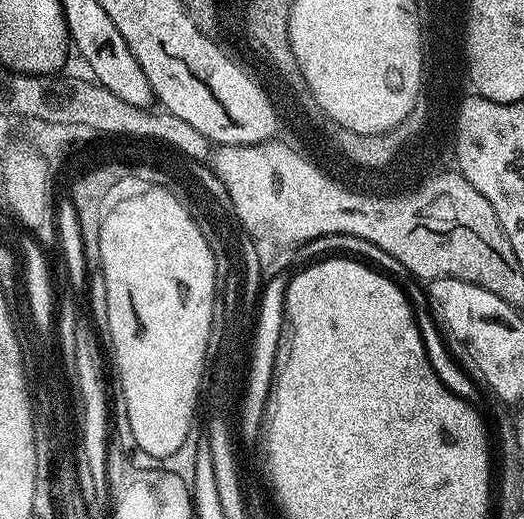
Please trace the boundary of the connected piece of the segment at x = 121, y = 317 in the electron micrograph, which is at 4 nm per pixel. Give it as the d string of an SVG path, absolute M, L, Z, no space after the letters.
M163 189L160 192L151 192L151 196L141 200L131 200L131 204L126 204L123 202L123 208L115 208L113 212L109 213L111 220L107 220L107 228L101 228L101 262L103 263L103 269L105 270L105 290L107 291L107 301L109 302L109 330L106 335L111 339L111 348L115 351L115 368L119 373L117 373L117 379L119 380L121 386L124 390L125 406L128 410L128 422L133 436L136 439L137 449L145 451L146 454L151 454L155 456L163 456L173 454L181 446L181 442L185 442L186 435L189 434L189 430L192 425L196 423L197 413L196 413L196 403L200 399L200 384L202 382L204 364L206 362L207 354L207 343L209 342L210 336L210 323L213 322L213 308L214 308L214 290L215 290L215 266L214 266L214 256L213 250L209 250L209 244L206 242L205 238L202 236L201 230L197 226L197 222L193 222L191 217L191 212L187 209L186 204L182 204L178 198L175 197L173 193L170 192L169 195L163 196Z

